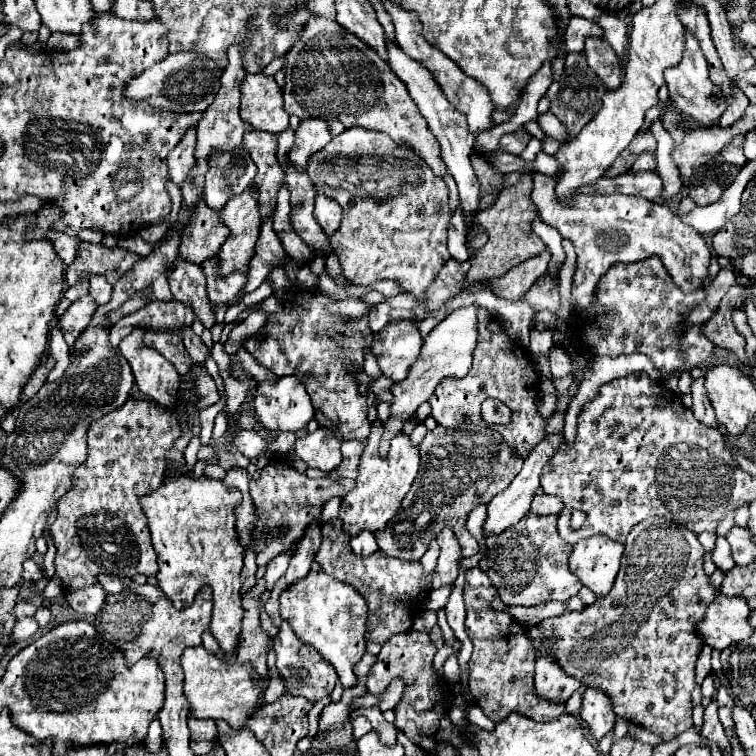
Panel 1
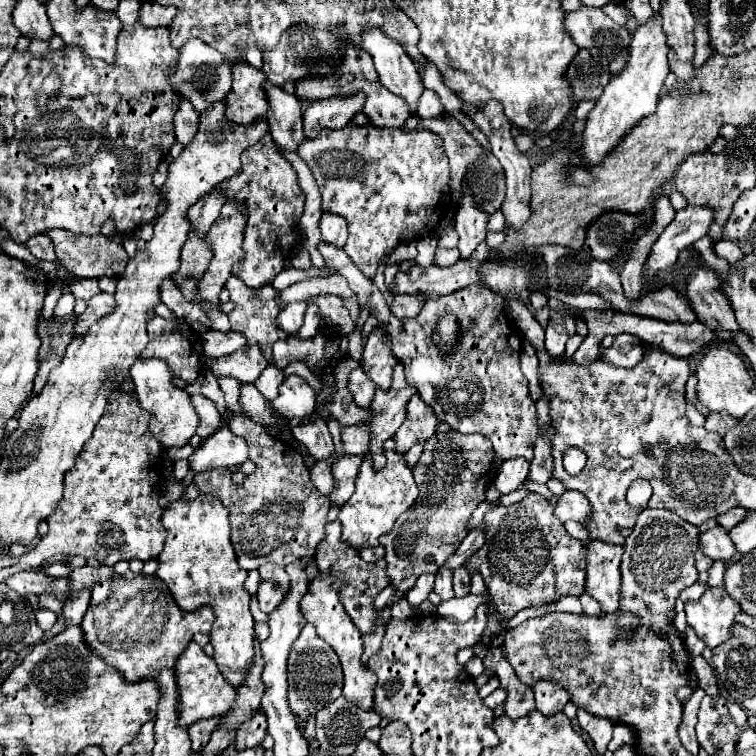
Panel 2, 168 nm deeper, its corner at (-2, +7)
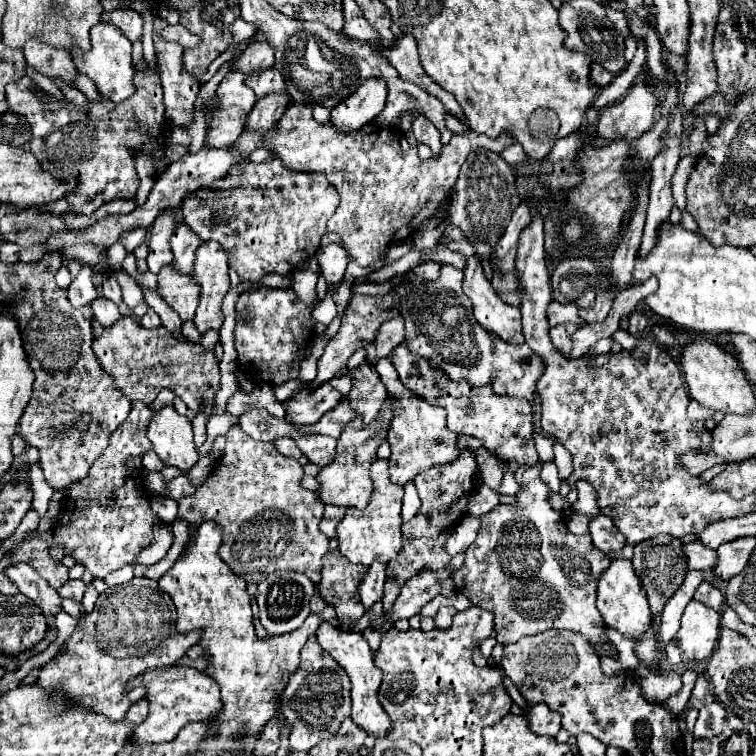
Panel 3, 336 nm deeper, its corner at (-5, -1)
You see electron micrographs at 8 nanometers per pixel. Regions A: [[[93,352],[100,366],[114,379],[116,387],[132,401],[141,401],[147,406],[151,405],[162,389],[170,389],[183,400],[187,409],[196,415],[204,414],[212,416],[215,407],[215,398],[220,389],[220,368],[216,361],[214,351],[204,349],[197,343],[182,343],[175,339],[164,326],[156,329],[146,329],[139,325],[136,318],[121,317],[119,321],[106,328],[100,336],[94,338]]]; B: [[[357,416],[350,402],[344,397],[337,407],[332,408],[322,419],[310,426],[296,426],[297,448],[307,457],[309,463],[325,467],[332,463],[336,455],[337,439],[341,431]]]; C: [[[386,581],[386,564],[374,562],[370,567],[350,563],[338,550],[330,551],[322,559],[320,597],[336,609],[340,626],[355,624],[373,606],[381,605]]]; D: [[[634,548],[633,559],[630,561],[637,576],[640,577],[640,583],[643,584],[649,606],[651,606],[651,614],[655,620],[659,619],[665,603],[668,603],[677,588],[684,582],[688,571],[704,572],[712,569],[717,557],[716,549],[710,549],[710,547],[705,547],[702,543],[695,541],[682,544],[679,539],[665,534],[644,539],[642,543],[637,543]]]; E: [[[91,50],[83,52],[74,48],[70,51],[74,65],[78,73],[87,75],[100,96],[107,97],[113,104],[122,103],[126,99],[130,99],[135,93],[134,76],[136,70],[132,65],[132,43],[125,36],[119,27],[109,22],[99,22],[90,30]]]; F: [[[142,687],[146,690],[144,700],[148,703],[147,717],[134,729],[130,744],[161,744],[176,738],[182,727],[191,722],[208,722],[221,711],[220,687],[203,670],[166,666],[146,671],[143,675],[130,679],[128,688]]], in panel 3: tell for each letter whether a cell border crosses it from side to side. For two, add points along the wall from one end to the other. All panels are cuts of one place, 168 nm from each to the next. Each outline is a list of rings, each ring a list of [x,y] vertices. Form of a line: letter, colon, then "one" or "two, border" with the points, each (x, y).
A: one
B: two, border (297, 435), (322, 433), (332, 436), (336, 440)
C: two, border (368, 567), (357, 588), (358, 598), (366, 610)
D: two, border (683, 544), (681, 550), (685, 556), (686, 568), (688, 570)
E: one
F: one

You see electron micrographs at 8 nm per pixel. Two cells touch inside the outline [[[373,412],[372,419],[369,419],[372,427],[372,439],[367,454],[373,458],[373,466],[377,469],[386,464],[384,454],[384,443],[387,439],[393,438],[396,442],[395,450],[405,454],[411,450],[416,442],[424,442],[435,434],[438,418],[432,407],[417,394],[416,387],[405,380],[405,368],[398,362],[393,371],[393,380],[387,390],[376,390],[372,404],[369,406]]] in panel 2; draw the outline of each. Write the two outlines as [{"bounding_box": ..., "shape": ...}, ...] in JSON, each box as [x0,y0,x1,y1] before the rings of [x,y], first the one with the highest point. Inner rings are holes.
[{"bounding_box":[367,362,417,469],"shape":[[[398,362],[391,386],[387,390],[376,390],[369,406],[374,415],[369,419],[372,439],[367,454],[373,458],[373,466],[377,469],[386,464],[384,443],[394,437],[406,420],[407,402],[413,394],[417,395],[416,387],[405,380],[405,368]]]},{"bounding_box":[393,395,438,454],"shape":[[[411,395],[407,402],[406,420],[396,431],[393,439],[396,441],[395,450],[405,454],[416,442],[424,442],[435,434],[438,418],[432,407],[417,395]]]}]

